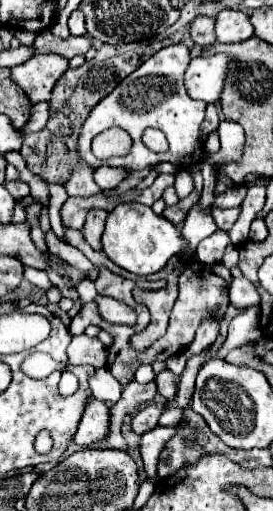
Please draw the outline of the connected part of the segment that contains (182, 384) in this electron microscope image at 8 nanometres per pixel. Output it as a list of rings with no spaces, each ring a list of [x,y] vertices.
[[[205,353],[203,355],[197,355],[191,359],[191,365],[185,367],[185,371],[181,373],[181,381],[179,381],[179,389],[177,389],[177,395],[173,401],[165,403],[165,409],[175,409],[175,407],[187,407],[189,401],[191,401],[191,395],[193,395],[193,387],[195,387],[195,377],[197,377],[197,371],[199,367],[207,361],[205,359]]]

